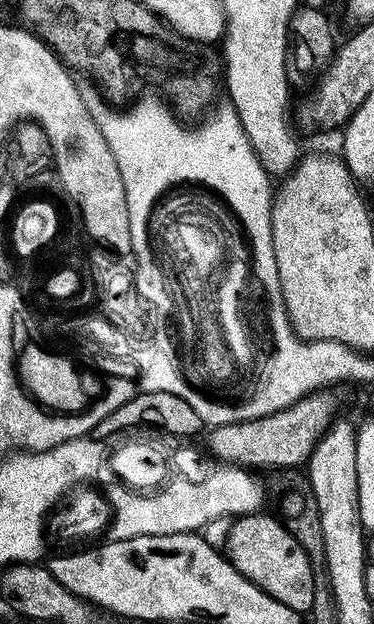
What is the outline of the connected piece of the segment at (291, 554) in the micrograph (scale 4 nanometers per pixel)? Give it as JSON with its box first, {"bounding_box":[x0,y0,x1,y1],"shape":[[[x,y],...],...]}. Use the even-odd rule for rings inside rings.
{"bounding_box":[216,507,315,608],"shape":[[[260,507],[251,512],[243,512],[229,517],[226,534],[219,545],[216,555],[224,561],[244,583],[262,596],[267,596],[272,602],[283,604],[289,608],[310,608],[315,593],[315,574],[311,557],[302,543],[288,530],[285,520],[277,511],[267,511],[267,507]]]}

